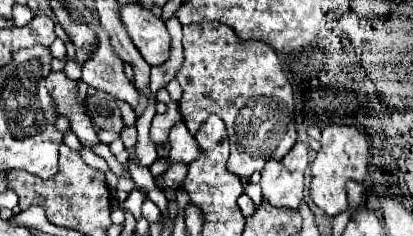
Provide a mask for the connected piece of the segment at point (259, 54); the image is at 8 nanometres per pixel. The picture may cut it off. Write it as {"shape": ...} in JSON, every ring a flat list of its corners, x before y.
{"shape":[[218,21,186,25,182,45,184,65,178,73,178,81,184,89,184,95,178,107,190,135,196,135,196,131,208,119,208,115,216,113,224,121,230,135,232,155,228,159,228,171,232,171,238,177,250,177,254,171,262,171,268,159,282,159,284,153,288,153,296,143,294,91,280,67,274,47,264,41,240,41,232,33,232,29,228,29,228,25]]}

